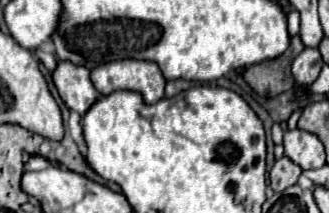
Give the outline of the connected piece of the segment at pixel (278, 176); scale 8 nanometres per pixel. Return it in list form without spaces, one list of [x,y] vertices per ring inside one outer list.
[[[287,156],[279,158],[271,172],[269,172],[269,178],[271,178],[271,188],[275,192],[283,192],[285,188],[291,188],[297,184],[297,178],[301,174],[301,168],[297,168],[297,164],[293,164],[293,160],[289,160]]]

